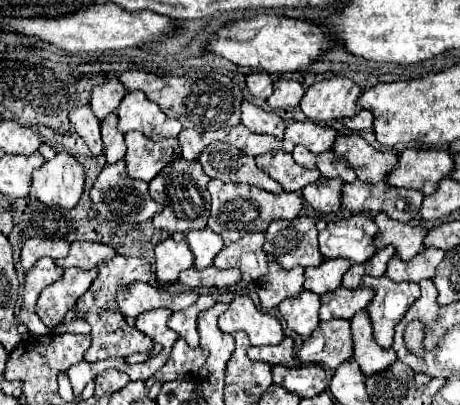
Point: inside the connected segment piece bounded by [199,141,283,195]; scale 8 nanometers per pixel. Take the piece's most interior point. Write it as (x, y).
(221, 161)

